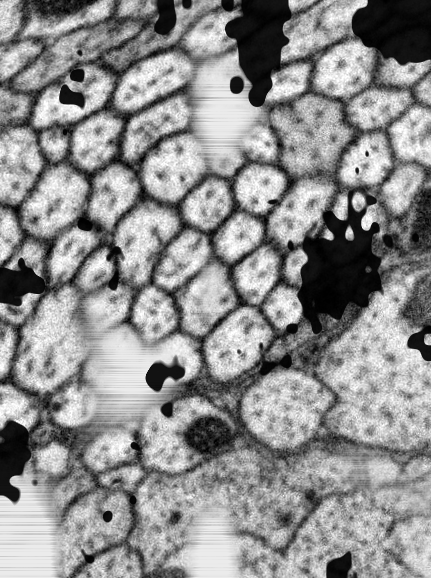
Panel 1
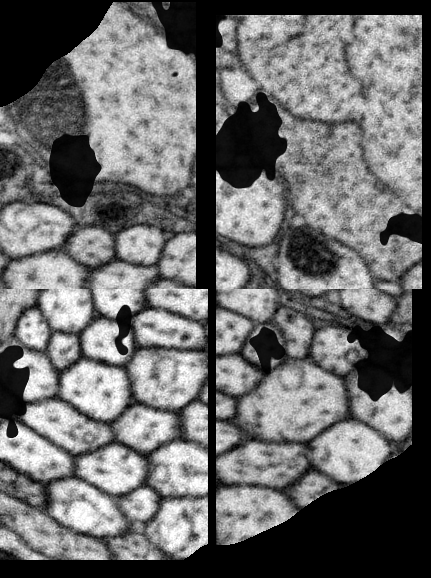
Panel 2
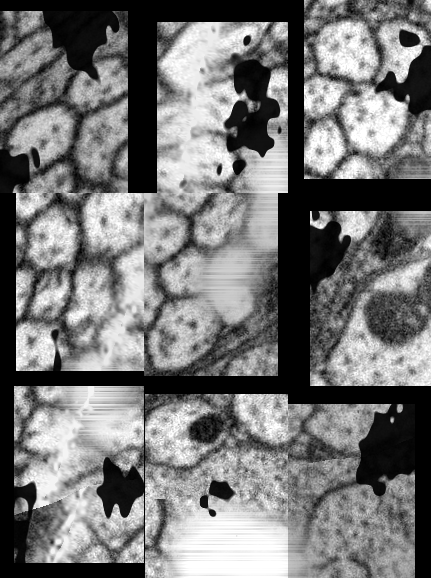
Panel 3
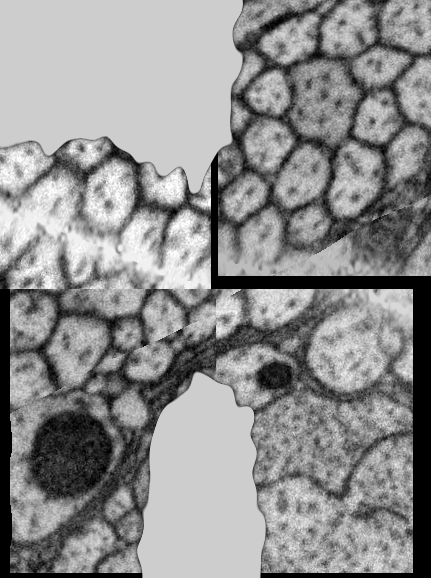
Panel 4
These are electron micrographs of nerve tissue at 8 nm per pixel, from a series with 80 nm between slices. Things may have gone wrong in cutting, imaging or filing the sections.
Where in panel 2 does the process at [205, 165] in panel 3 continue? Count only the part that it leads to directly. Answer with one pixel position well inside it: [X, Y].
[32, 330]

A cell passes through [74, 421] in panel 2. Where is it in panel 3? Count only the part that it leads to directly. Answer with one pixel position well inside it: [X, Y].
[46, 192]

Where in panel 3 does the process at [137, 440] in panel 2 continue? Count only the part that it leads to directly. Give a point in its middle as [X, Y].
[54, 238]

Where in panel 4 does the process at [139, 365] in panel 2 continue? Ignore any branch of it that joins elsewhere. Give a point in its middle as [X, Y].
[141, 241]

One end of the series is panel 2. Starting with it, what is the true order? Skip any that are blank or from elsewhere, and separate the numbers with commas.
2, 1, 4, 3

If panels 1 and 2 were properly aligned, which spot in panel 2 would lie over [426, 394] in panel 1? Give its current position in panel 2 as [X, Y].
[139, 75]

